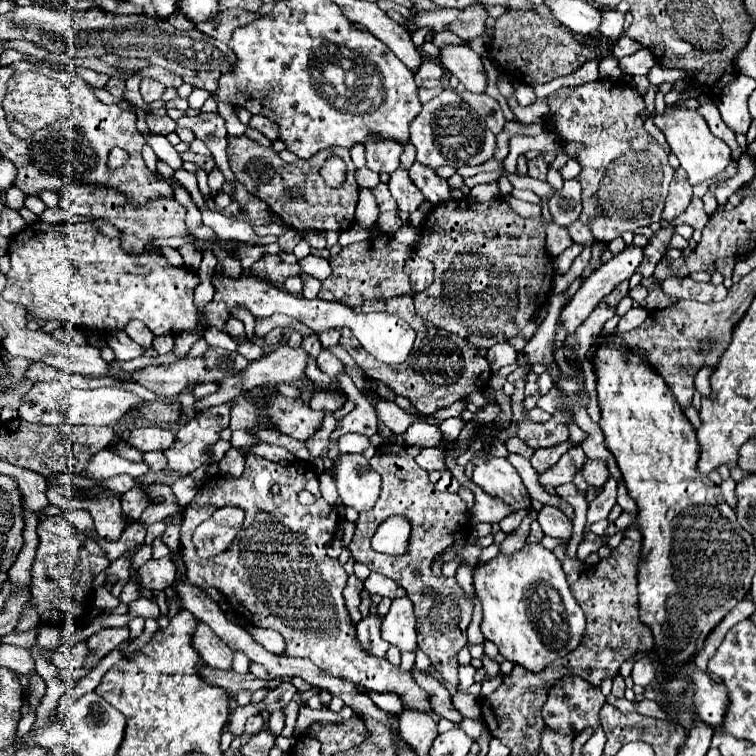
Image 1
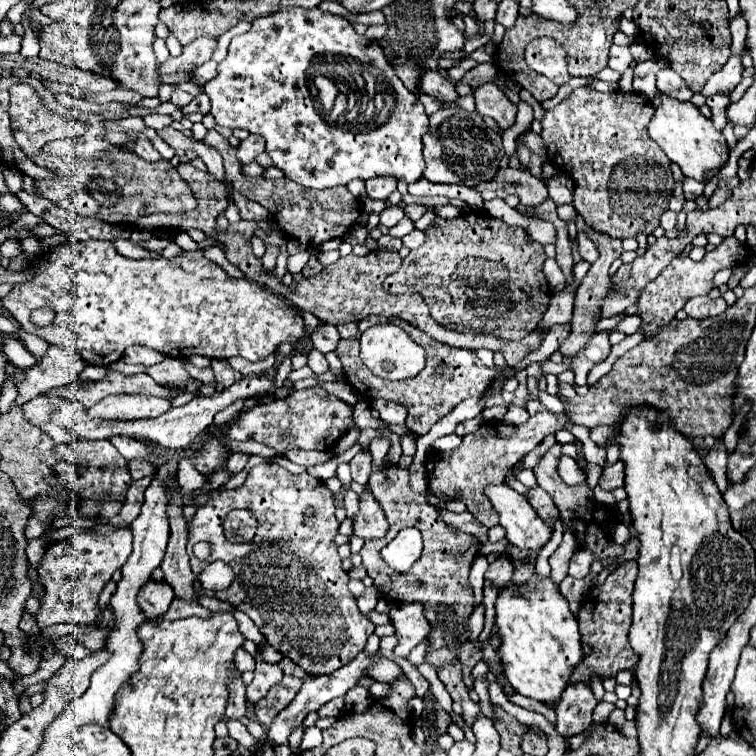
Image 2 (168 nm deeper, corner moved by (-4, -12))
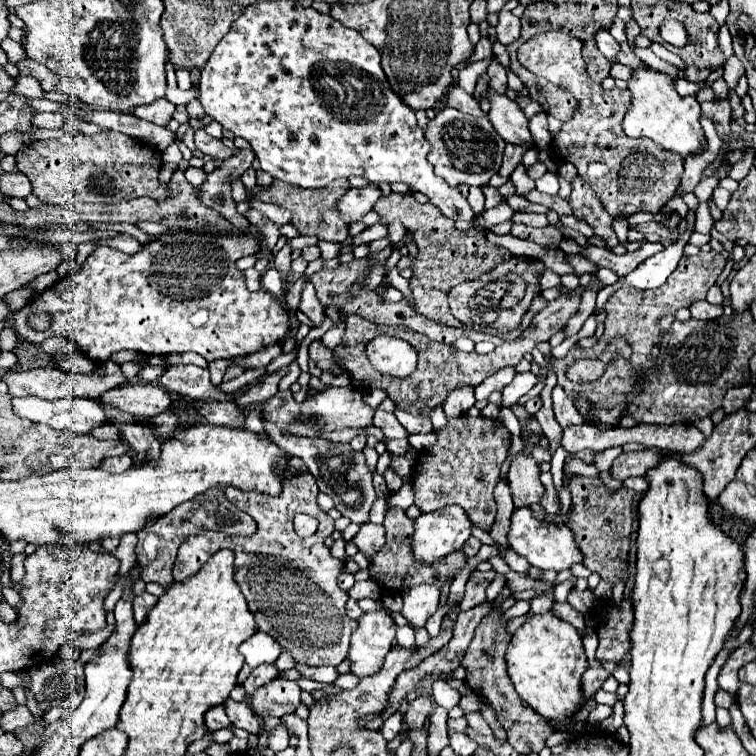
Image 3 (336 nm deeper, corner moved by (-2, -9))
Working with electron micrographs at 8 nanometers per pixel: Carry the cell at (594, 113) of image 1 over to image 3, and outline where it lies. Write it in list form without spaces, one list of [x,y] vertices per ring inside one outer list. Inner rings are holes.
[[[539,33],[519,47],[519,63],[537,77],[545,77],[561,89],[573,93],[579,101],[571,121],[563,123],[555,139],[553,151],[561,161],[569,161],[601,199],[611,217],[633,215],[639,211],[659,213],[661,207],[675,195],[685,157],[667,153],[651,139],[631,139],[623,133],[623,115],[629,111],[631,95],[627,89],[605,91],[601,83],[591,81],[581,57],[581,41],[565,33]]]

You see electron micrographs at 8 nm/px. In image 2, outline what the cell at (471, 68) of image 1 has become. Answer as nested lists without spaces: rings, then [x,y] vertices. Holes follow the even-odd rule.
[[[491,82],[473,88],[475,106],[481,116],[491,116],[503,130],[507,130],[515,122],[517,106],[509,102],[509,98]]]

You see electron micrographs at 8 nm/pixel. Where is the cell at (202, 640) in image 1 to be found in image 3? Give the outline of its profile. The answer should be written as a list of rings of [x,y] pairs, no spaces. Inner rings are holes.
[[[227,699],[225,701],[225,709],[227,709],[229,721],[231,721],[233,727],[245,729],[251,735],[261,735],[263,733],[263,727],[259,723],[259,717],[255,715],[255,711],[251,709],[249,703],[245,703],[245,701],[243,703],[237,703],[237,701]]]

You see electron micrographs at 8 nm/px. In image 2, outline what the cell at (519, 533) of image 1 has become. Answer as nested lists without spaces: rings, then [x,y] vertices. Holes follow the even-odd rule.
[[[501,554],[495,562],[491,562],[489,570],[485,572],[485,578],[495,582],[495,586],[503,586],[511,580],[513,572],[515,572],[515,566],[513,566],[509,554]]]

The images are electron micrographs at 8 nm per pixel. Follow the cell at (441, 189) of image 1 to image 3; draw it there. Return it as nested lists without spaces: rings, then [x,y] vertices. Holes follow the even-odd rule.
[[[459,185],[459,191],[467,197],[471,209],[473,209],[475,213],[483,213],[483,211],[485,211],[485,207],[483,207],[485,197],[483,197],[483,191],[481,191],[481,189],[475,189],[475,187],[471,187],[471,185]]]

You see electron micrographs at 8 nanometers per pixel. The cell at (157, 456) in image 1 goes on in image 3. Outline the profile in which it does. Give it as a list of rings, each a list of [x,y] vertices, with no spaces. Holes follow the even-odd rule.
[[[119,455],[119,457],[107,457],[101,461],[99,467],[103,467],[109,473],[123,473],[133,465],[133,459],[129,455]]]

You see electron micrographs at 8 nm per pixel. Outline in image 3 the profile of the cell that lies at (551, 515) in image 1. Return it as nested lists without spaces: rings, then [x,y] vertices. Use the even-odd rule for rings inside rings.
[[[525,451],[511,457],[507,479],[509,479],[515,509],[539,503],[543,495],[543,485],[539,481],[539,475],[541,475],[539,463]]]

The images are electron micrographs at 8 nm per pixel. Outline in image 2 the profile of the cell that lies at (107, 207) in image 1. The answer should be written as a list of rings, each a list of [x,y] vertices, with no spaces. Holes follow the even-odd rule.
[[[113,146],[105,152],[101,160],[81,160],[81,158],[55,158],[41,154],[35,158],[41,166],[51,166],[57,176],[51,180],[35,182],[37,192],[51,200],[55,206],[67,210],[73,216],[91,216],[91,218],[115,218],[113,224],[125,224],[123,218],[141,218],[153,212],[187,212],[197,206],[197,200],[169,164],[169,160],[147,162],[135,152]]]

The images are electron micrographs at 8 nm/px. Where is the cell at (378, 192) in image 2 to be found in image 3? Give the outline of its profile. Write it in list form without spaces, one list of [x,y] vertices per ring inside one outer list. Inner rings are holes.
[[[367,185],[367,187],[351,187],[339,201],[337,209],[343,215],[345,223],[357,223],[363,219],[365,213],[369,213],[375,205],[375,201],[381,197],[381,189],[377,185]]]

